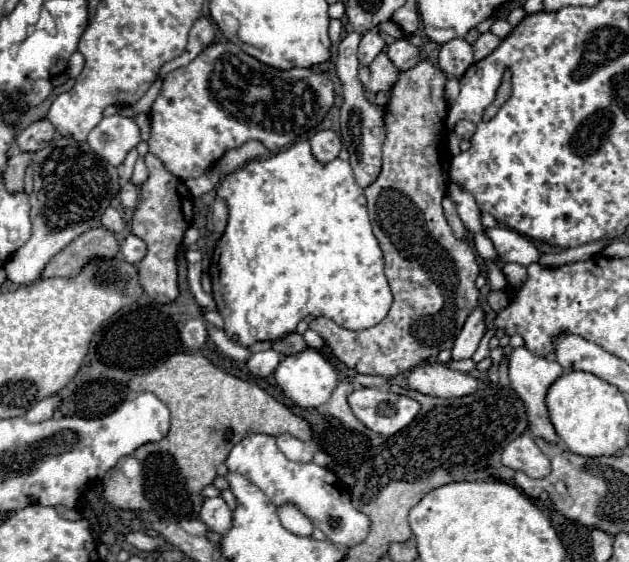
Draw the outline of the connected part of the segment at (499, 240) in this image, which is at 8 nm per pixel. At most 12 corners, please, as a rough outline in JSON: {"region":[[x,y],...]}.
{"region":[[507,227],[485,229],[503,263],[539,261],[537,247]]}

